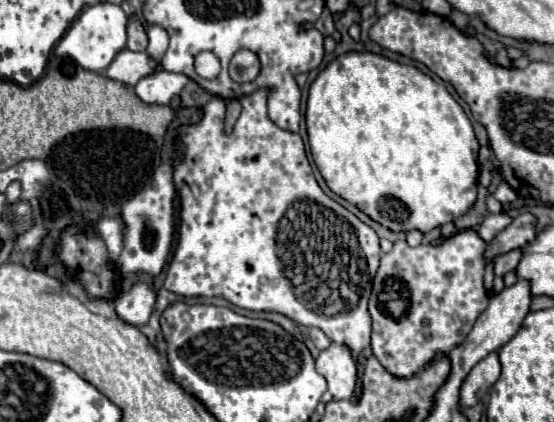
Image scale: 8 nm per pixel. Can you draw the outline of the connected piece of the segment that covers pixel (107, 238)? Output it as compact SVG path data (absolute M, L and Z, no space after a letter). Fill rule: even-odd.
M118 216L116 218L102 218L96 224L96 232L104 238L104 242L108 246L110 260L116 260L122 252L122 246L124 246L124 222Z

